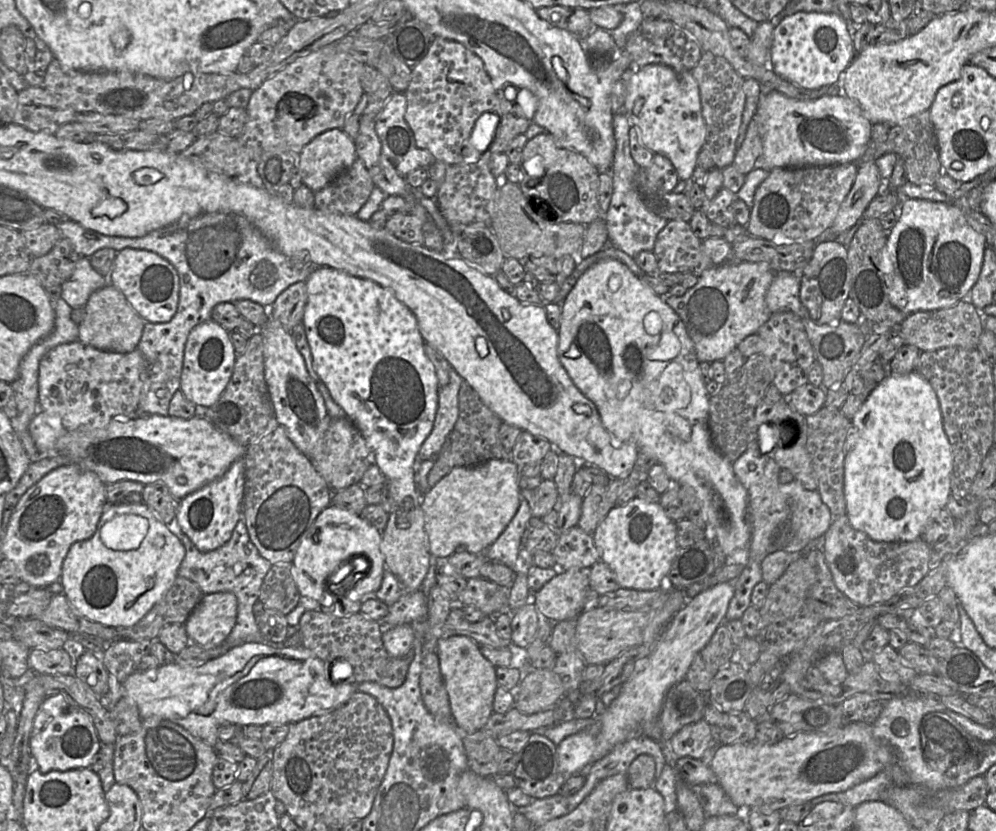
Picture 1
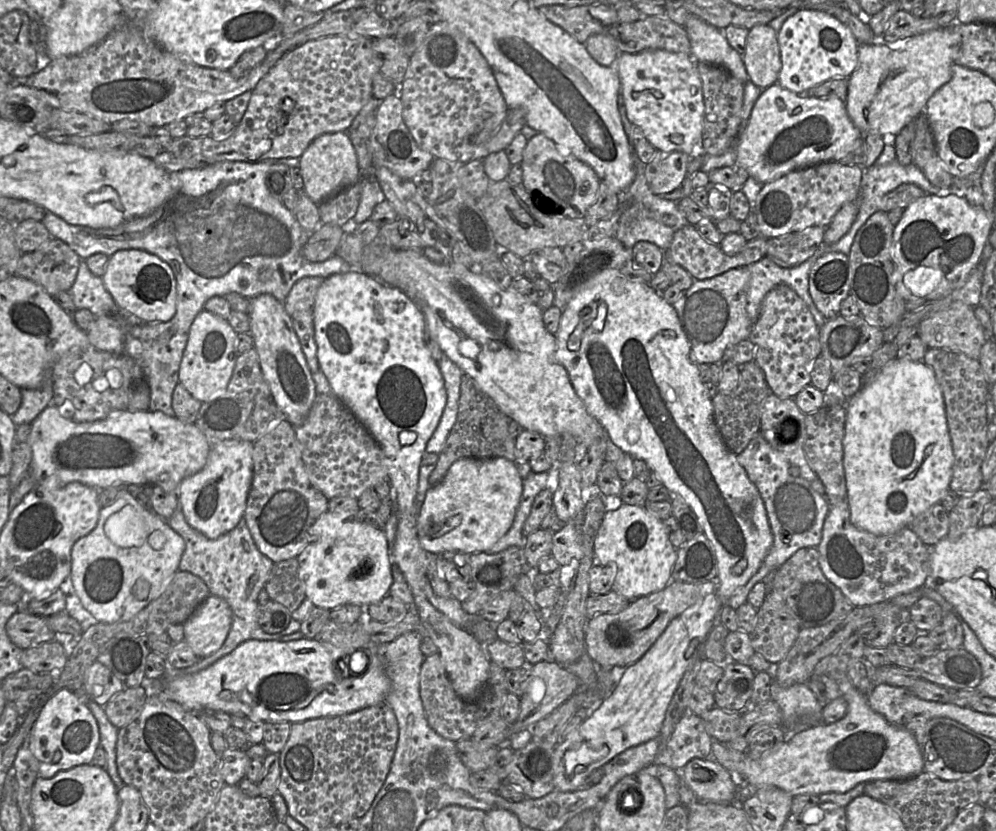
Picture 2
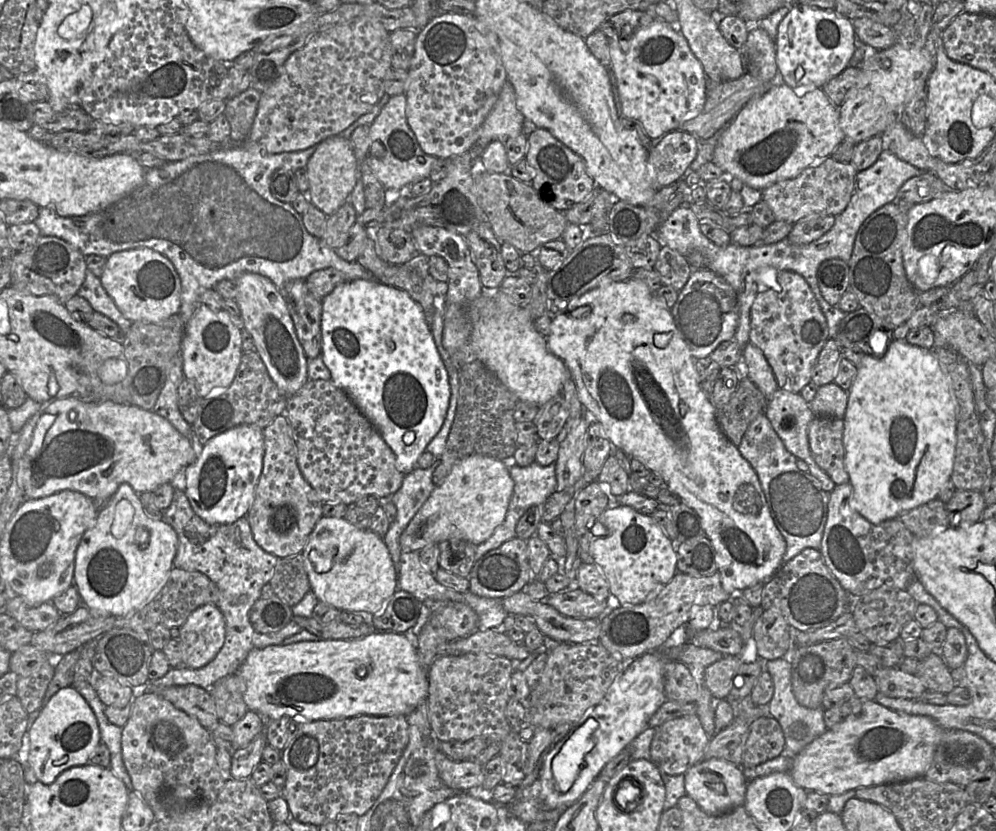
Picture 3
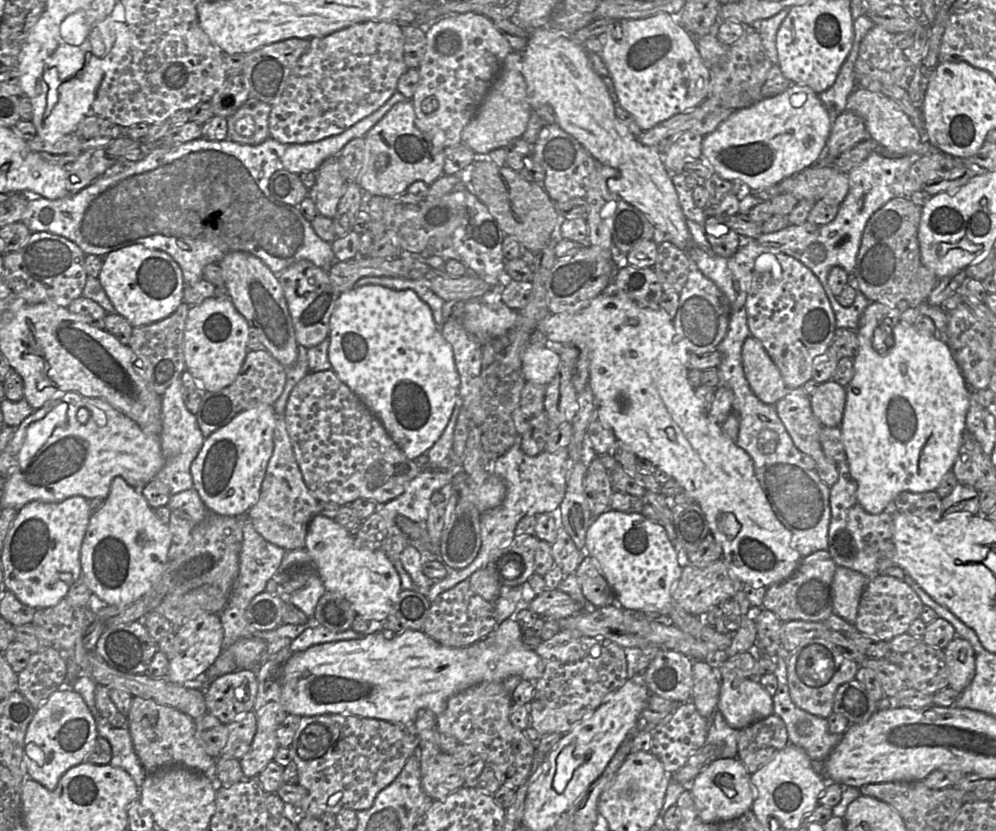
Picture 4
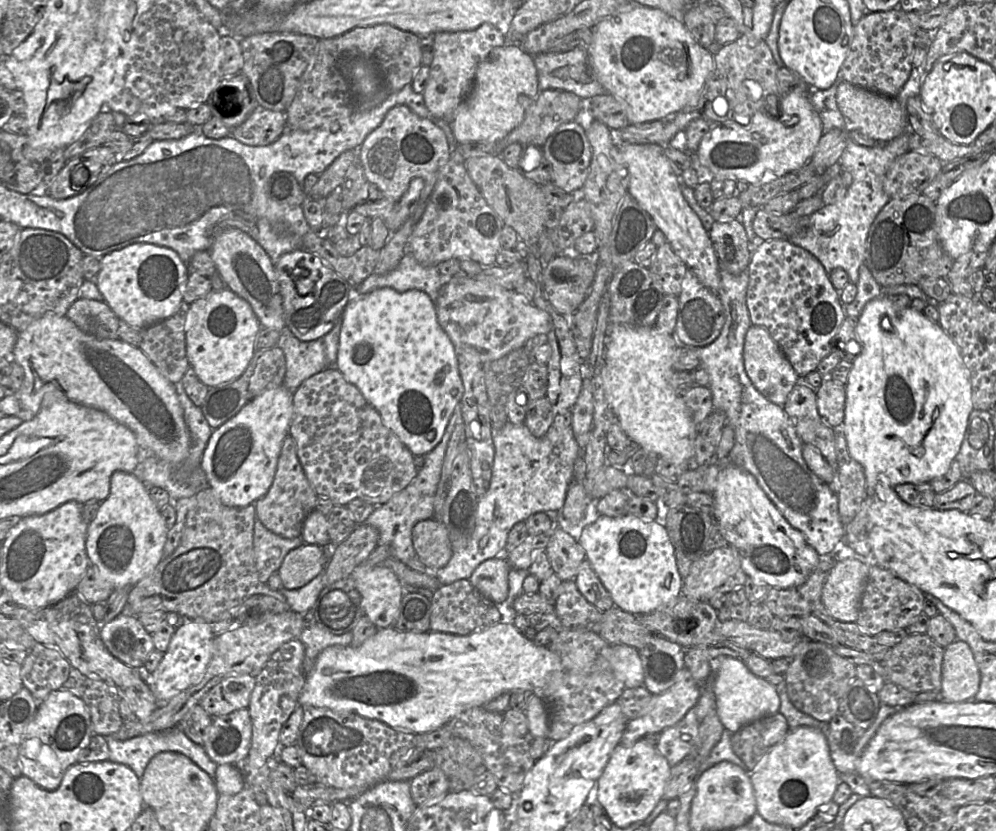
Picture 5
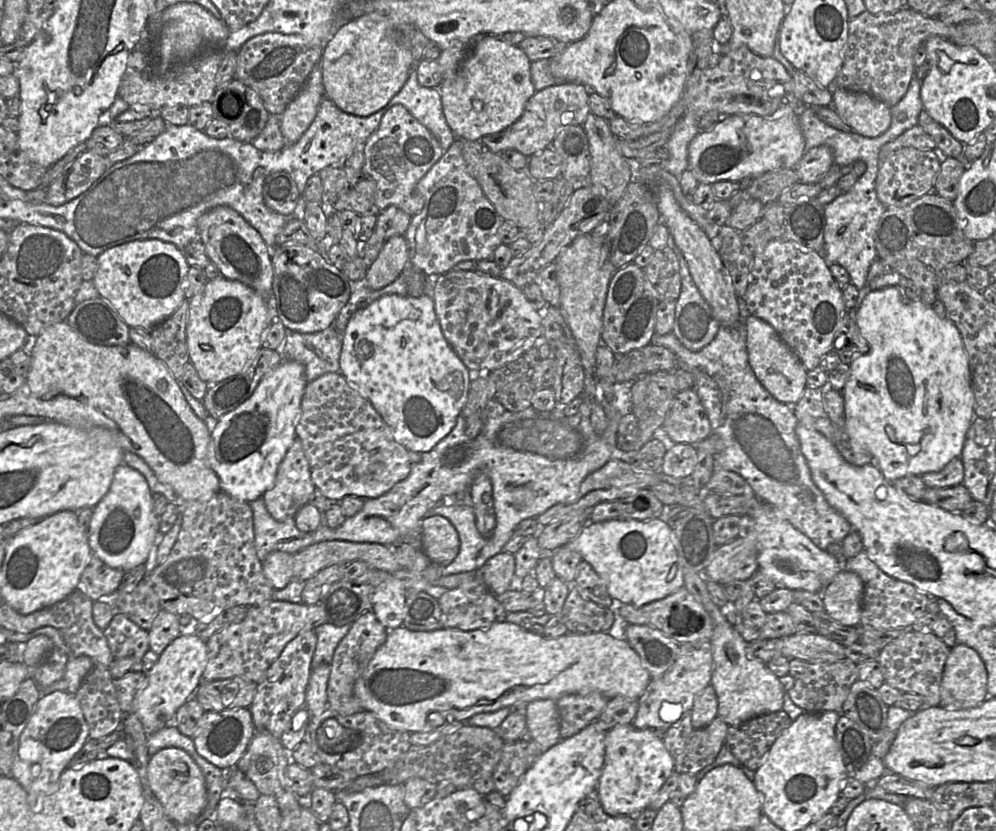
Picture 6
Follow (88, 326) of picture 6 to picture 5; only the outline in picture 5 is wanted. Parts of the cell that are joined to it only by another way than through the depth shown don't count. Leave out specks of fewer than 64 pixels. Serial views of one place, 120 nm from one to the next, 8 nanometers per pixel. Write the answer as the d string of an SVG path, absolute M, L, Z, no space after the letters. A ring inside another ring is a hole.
M79 298L71 304L66 317L81 331L97 339L118 339L120 319L105 301Z

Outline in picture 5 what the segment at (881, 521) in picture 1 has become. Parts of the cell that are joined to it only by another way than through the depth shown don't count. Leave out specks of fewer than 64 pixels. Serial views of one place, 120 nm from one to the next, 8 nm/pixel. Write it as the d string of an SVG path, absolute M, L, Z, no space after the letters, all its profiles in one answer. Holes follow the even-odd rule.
M881 296L872 299L865 305L862 313L857 319L856 335L861 341L862 351L854 360L848 381L845 384L846 403L842 429L849 447L849 453L864 468L867 498L861 503L860 510L855 518L845 527L844 542L847 545L867 538L869 523L868 509L871 504L871 496L873 496L875 487L878 483L887 483L893 488L898 484L904 483L929 483L947 473L960 451L970 413L974 410L970 373L964 363L958 346L942 329L939 323L930 321L922 312L911 307L900 309L888 297ZM884 317L890 318L892 328L889 331L884 330L881 326Z

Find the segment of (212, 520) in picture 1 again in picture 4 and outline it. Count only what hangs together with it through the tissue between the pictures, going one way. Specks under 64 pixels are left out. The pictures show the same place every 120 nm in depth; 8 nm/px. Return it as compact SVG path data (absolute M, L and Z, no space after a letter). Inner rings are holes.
M259 406L242 411L205 439L191 465L191 476L193 489L209 512L221 516L245 517L258 501L274 449L276 419L274 406Z

